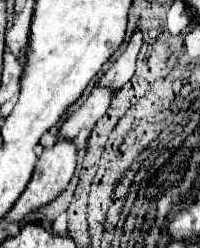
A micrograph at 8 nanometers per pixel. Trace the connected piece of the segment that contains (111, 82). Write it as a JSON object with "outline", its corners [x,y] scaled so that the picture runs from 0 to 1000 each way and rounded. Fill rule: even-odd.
{"outline":[[[675,121],[625,210],[595,226],[585,250],[565,250],[565,266],[525,290],[525,306],[495,323],[495,347],[545,355],[555,371],[595,371],[675,298],[675,250],[685,250],[685,218],[705,202],[705,129]]]}

